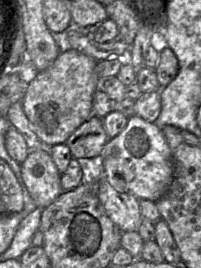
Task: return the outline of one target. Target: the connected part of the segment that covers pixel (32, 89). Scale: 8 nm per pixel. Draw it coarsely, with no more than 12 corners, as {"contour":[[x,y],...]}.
{"contour":[[62,43],[21,100],[45,147],[92,116],[97,62]]}

